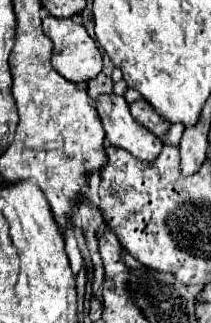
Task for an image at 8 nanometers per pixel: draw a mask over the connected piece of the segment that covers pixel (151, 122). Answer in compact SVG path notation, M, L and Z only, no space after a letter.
M138 100L138 102L130 104L130 112L134 114L134 118L136 118L142 126L150 128L158 138L162 138L164 132L170 128L170 124L168 124L166 120L162 120L162 118L154 112L154 108L150 108L150 104L148 104L146 100Z

